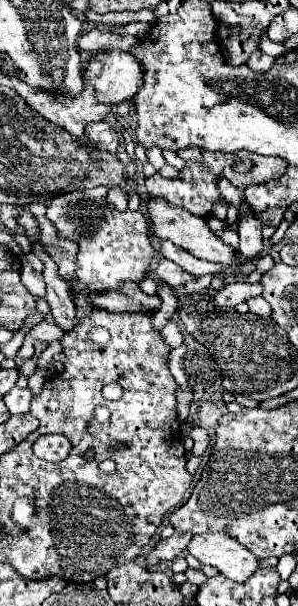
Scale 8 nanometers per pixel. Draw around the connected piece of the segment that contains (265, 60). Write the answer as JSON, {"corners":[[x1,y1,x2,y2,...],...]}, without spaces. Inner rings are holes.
{"corners":[[254,51,254,53,248,57,246,65,248,65,250,69,254,69,256,73,266,73,266,71,274,65,274,57,270,57,270,55,262,53,262,51]]}

